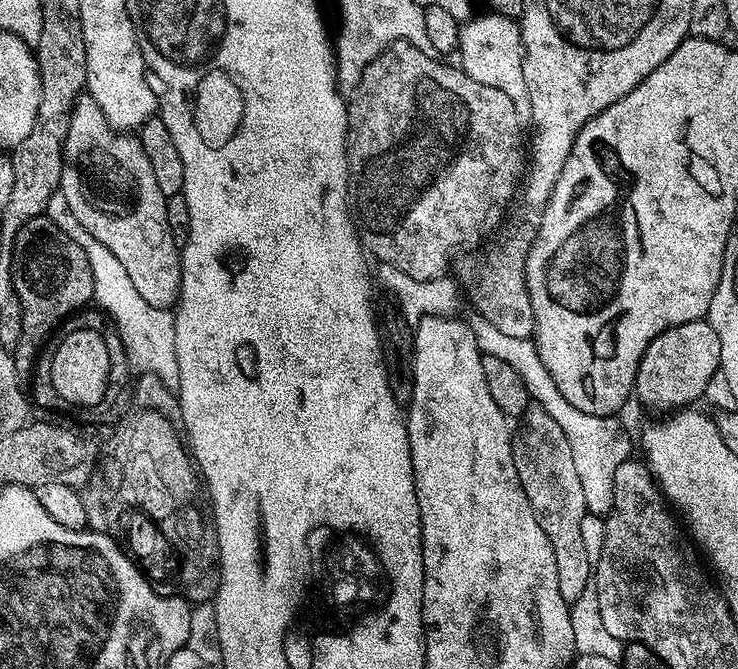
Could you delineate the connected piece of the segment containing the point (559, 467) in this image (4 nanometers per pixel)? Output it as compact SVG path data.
M529 403L524 409L523 416L519 417L518 424L520 429L515 429L512 437L512 453L514 454L514 470L518 470L518 478L522 482L522 490L526 490L526 498L530 498L530 506L534 510L534 514L538 518L538 522L542 526L542 530L546 530L546 538L550 538L550 546L554 546L554 562L558 566L558 590L562 590L562 598L568 605L575 604L576 600L584 596L589 591L590 581L594 576L594 556L584 549L584 520L586 521L586 498L582 498L582 482L578 479L578 470L574 467L574 454L570 454L570 442L566 442L566 434L562 434L562 428L558 426L558 422L554 422L550 418L550 414L546 414L546 410L542 410L542 406L538 403Z

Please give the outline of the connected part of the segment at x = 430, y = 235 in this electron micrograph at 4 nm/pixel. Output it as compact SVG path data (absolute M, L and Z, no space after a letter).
M399 40L394 42L387 48L382 54L378 54L378 58L374 58L374 62L369 64L364 64L362 70L364 73L360 76L360 81L356 84L356 89L352 92L352 100L347 101L348 105L348 202L350 205L350 211L354 217L356 231L360 233L360 242L364 245L365 249L373 257L377 256L377 261L380 264L389 264L394 266L398 272L402 274L410 274L412 280L435 280L439 281L441 279L440 275L448 268L448 259L452 256L452 251L455 248L472 248L484 235L487 234L491 228L496 228L500 224L500 219L504 216L504 211L508 208L508 203L512 200L512 195L517 195L518 189L522 184L522 177L526 172L526 136L520 133L520 112L521 109L508 97L507 92L502 90L494 90L494 86L482 86L482 82L474 82L474 78L470 78L464 73L459 67L453 66L451 68L448 64L439 64L436 60L435 55L418 50L418 46L413 44L408 44L404 40Z

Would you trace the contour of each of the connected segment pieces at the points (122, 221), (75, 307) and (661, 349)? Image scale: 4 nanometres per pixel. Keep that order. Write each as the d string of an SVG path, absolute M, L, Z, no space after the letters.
M81 94L70 116L70 126L64 143L64 169L58 189L66 198L74 218L122 262L126 274L130 274L130 282L134 282L134 290L150 302L155 308L171 309L180 298L180 253L181 249L170 234L170 226L166 222L166 198L162 190L158 190L158 181L154 179L154 170L150 166L150 158L146 158L146 150L142 150L139 139L127 132L117 132L106 122L106 114L102 114L102 106L94 102L94 98Z
M35 216L18 230L16 245L12 247L12 279L14 290L18 294L18 302L22 306L22 338L18 338L18 346L14 350L12 361L18 374L21 386L32 383L32 370L36 366L36 358L41 348L45 347L48 335L58 325L67 320L74 312L81 311L87 300L93 299L94 278L90 270L90 258L86 258L86 250L74 238L70 238L47 216Z
M707 319L668 328L658 334L658 338L646 346L646 354L642 354L636 375L635 399L640 399L648 408L657 408L660 414L695 405L695 400L711 386L712 379L715 376L717 379L721 354L722 342L718 342L718 334Z

